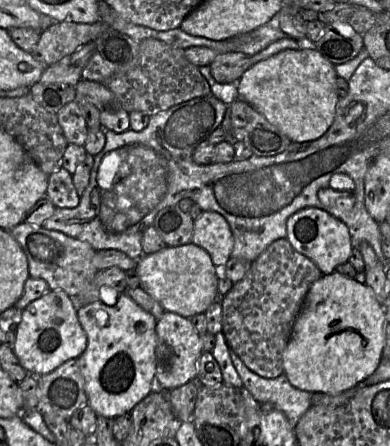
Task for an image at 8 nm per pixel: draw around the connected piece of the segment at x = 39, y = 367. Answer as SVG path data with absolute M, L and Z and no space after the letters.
M50 290L21 311L12 349L30 375L48 374L65 361L77 359L86 347L87 336L78 320L77 310L64 291Z

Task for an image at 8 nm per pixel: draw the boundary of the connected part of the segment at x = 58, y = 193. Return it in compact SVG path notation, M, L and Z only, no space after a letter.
M64 168L48 175L45 196L57 208L74 208L80 202L80 195L74 187L72 174Z

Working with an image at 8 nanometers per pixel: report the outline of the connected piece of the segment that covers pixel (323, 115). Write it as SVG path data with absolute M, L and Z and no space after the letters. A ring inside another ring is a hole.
M315 49L284 50L252 65L238 80L239 98L253 106L292 142L310 142L332 125L336 105L337 74Z

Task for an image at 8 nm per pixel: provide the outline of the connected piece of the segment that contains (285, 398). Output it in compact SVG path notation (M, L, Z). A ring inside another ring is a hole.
M231 352L231 360L243 387L258 403L271 404L283 412L292 428L313 405L314 394L295 388L284 374L277 378L264 378L247 368L233 352Z

